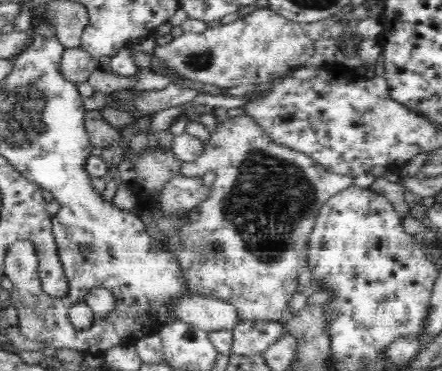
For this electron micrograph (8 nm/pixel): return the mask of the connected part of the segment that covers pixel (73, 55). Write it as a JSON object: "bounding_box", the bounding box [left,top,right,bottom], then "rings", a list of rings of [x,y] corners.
{"bounding_box":[60,47,100,83],"rings":[[[82,47],[66,48],[61,56],[60,70],[70,83],[88,81],[100,69],[98,59],[94,59]]]}

